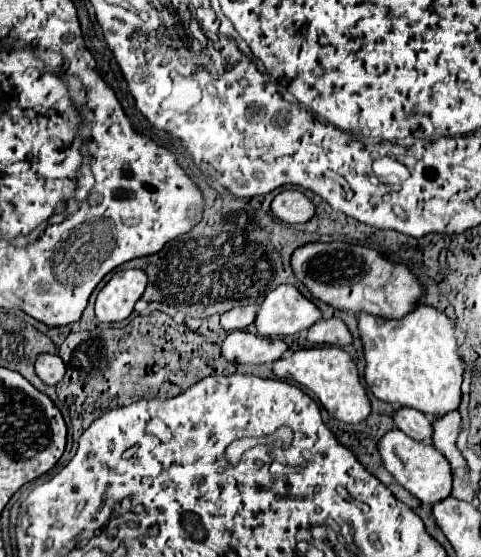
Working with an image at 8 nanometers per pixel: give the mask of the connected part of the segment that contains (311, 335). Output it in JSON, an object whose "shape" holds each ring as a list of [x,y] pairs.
{"shape":[[[340,318],[318,320],[312,328],[308,328],[306,338],[314,344],[332,344],[332,346],[348,346],[352,342],[352,334]]]}

